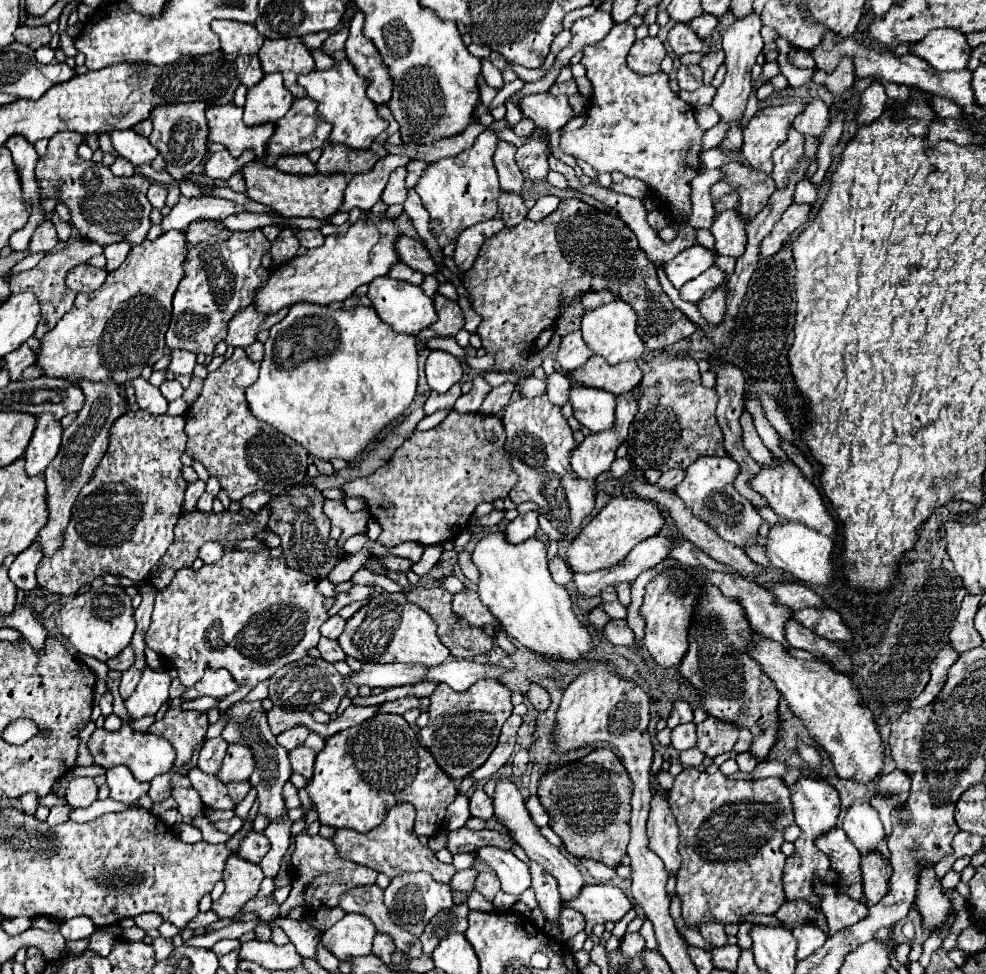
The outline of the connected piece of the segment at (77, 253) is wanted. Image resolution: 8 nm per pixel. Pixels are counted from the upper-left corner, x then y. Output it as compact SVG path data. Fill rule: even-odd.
M79 238L79 240L71 242L71 244L67 244L65 248L57 250L55 254L47 254L35 268L19 272L19 274L13 276L13 280L11 280L13 292L27 292L29 290L41 302L41 320L39 320L39 326L35 330L35 338L41 340L43 334L49 332L73 306L73 300L75 300L77 294L65 286L65 274L67 274L67 270L73 268L73 266L77 266L77 264L85 264L91 256L97 256L97 254L103 254L103 246L99 246L99 244L91 242L91 240Z

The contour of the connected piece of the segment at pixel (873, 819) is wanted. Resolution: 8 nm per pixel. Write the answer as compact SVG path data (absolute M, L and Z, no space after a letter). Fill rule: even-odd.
M861 800L853 802L851 808L847 810L847 816L843 820L843 830L859 852L875 852L885 840L885 830L879 820L879 814L871 810L869 802L861 802ZM855 808L867 808L867 812L861 810L857 814Z

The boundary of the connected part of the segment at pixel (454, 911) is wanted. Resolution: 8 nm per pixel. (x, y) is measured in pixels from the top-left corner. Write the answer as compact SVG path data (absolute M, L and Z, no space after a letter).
M455 904L453 908L447 908L445 912L439 912L437 916L433 916L433 920L429 920L423 934L419 936L419 940L423 944L423 952L431 954L433 948L445 936L455 934L455 932L459 932L459 934L465 932L467 930L467 912L469 912L467 904Z

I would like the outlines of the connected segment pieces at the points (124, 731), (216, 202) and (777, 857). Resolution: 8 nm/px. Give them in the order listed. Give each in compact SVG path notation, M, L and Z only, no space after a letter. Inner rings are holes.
M123 724L121 730L117 732L109 732L105 728L97 728L89 742L89 752L95 760L97 766L103 766L103 768L113 768L113 766L127 766L133 776L139 780L139 782L151 782L155 776L159 774L165 774L173 768L173 760L175 760L175 750L173 746L161 738L161 736L153 736L149 732L137 732L133 730L129 724Z
M179 196L179 202L171 208L171 212L167 216L163 216L161 220L161 230L169 232L169 230L185 230L193 220L201 220L201 218L215 218L215 220L223 220L229 214L237 214L243 212L243 204L231 202L231 200L223 200L223 198L213 198L213 196L203 196L203 198L187 198L187 196Z
M683 768L683 772L675 778L675 786L669 790L669 802L671 802L671 810L673 810L677 824L679 824L679 854L683 858L683 862L677 872L677 894L683 900L683 920L687 926L699 928L701 924L707 924L707 922L719 922L725 926L739 924L749 914L773 914L785 902L785 892L783 892L783 884L781 884L785 854L781 852L781 844L785 842L785 838L783 838L785 828L795 824L795 816L793 816L791 796L789 796L789 784L783 778L731 780L731 778L723 776L721 772L707 774L705 770L699 770L699 768Z

